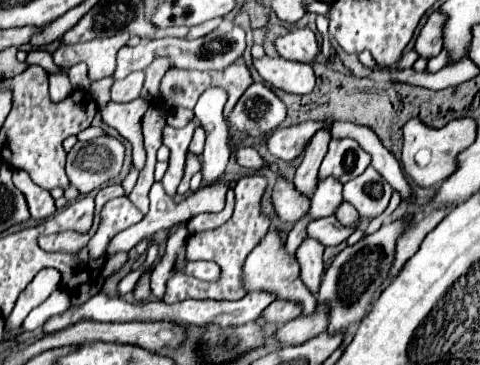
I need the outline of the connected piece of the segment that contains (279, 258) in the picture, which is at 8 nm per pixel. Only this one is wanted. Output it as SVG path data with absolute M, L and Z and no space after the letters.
M268 230L266 236L260 240L260 244L248 254L248 258L244 262L244 286L246 286L248 292L266 290L266 292L274 292L280 300L300 302L304 306L304 314L308 314L308 312L312 312L316 308L316 298L302 284L296 258L286 252L280 234L274 232L274 230Z

